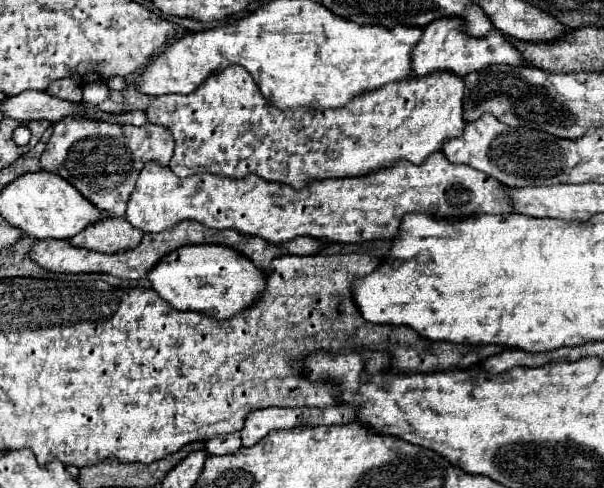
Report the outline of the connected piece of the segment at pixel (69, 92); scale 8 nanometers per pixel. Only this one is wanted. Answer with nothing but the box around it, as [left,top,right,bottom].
[47,79,81,101]

